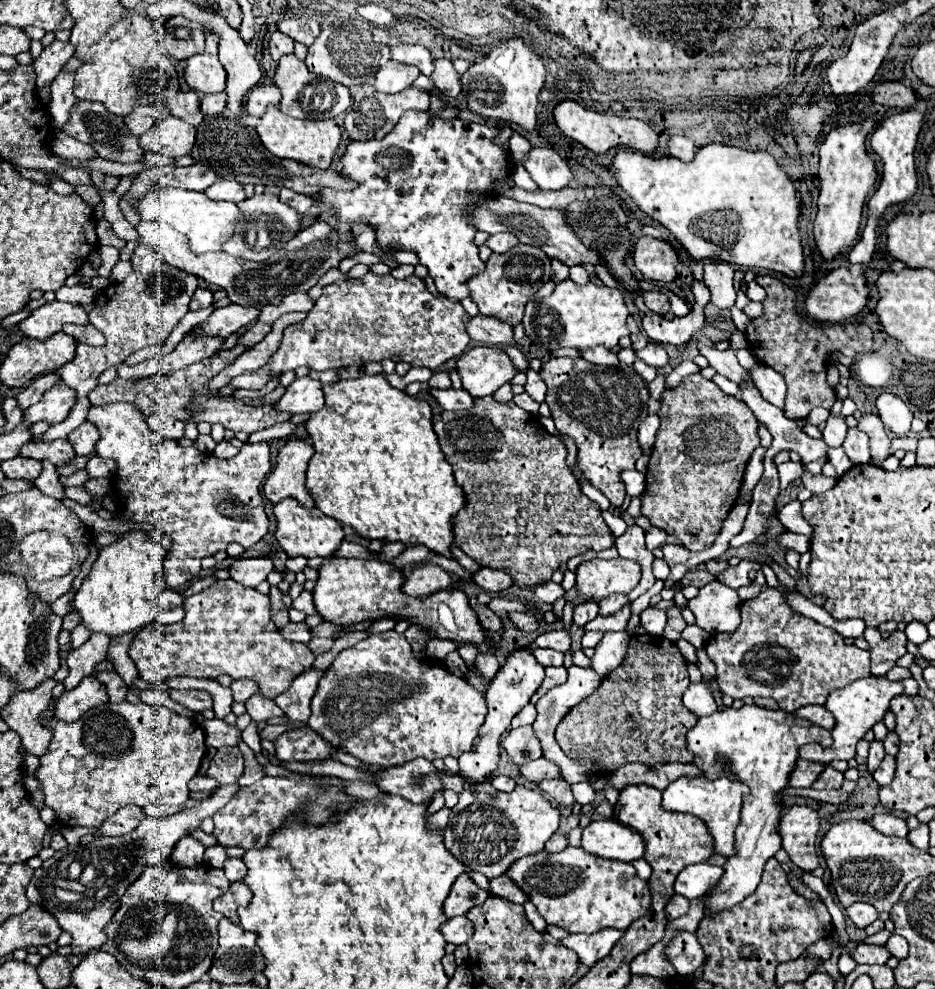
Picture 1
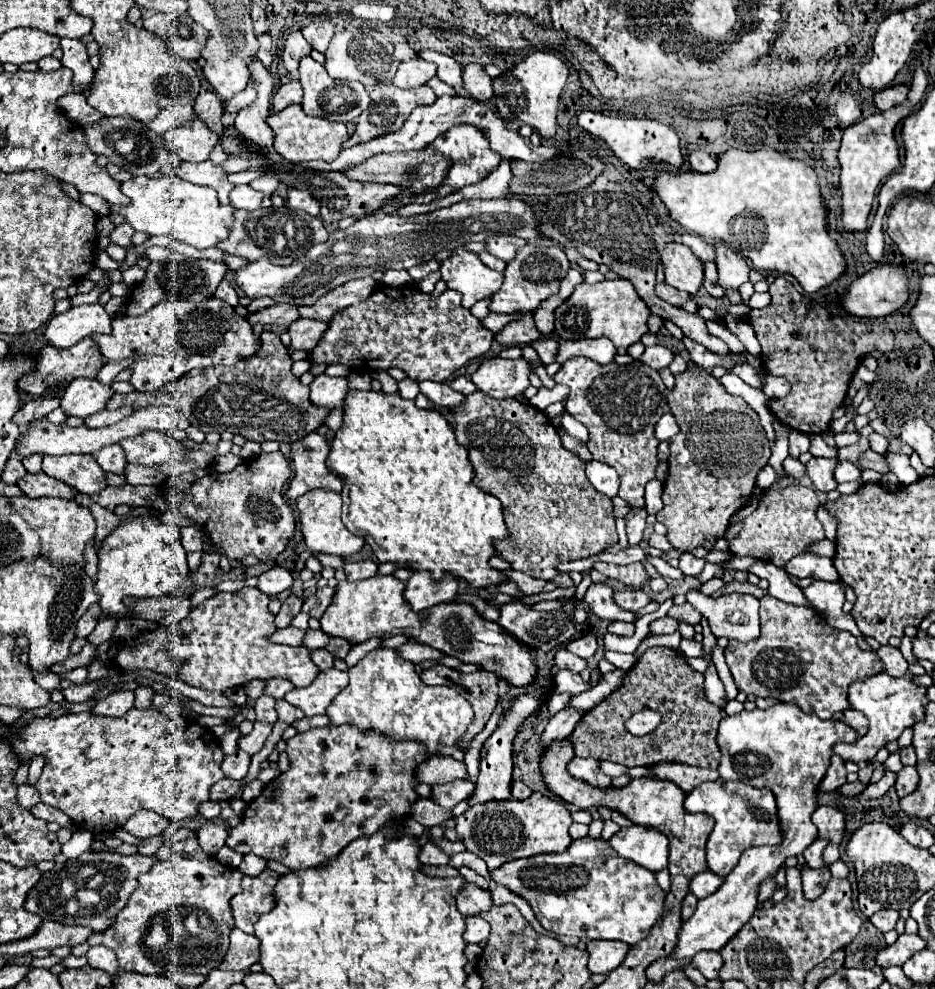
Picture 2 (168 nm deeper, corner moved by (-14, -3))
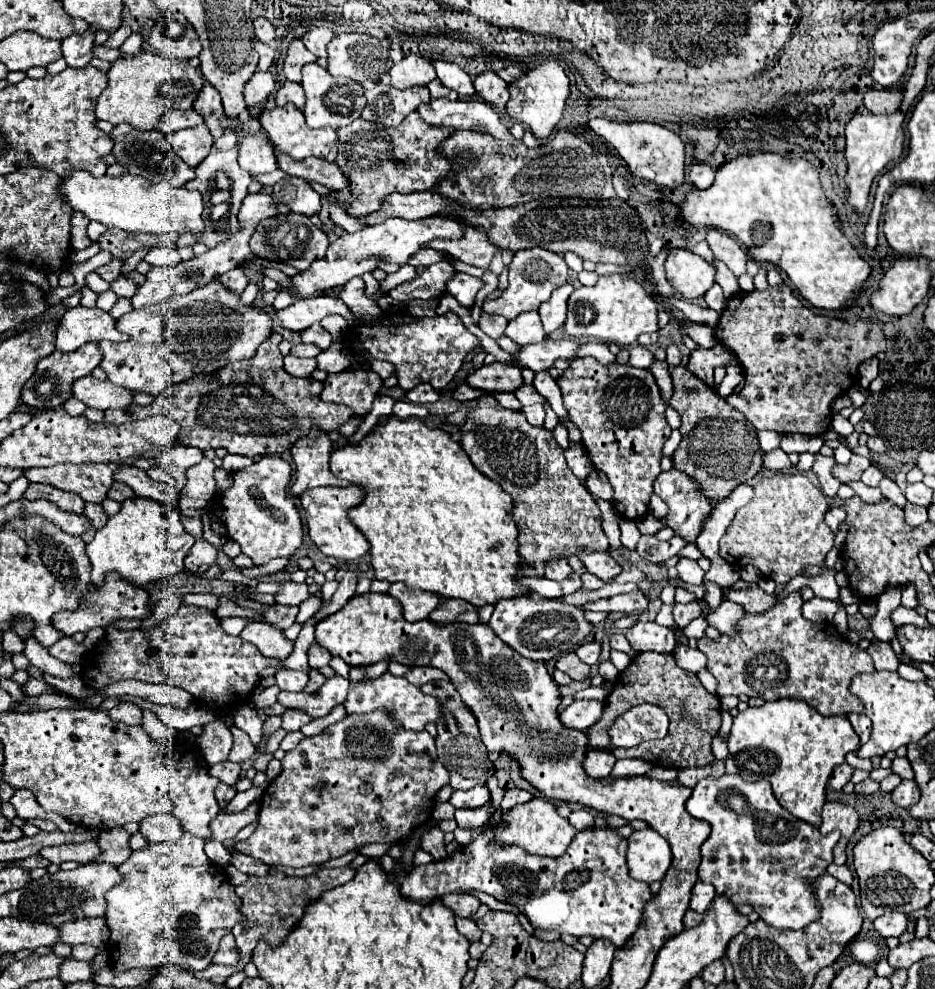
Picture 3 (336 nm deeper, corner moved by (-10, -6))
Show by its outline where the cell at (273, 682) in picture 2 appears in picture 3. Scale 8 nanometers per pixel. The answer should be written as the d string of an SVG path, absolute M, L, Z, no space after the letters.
M282 669L276 675L276 683L284 691L302 691L306 687L306 683L308 683L308 675L310 675L310 669L306 669L306 671Z

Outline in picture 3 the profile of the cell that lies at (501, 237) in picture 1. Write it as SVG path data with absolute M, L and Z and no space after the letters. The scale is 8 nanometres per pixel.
M468 227L464 231L464 237L460 237L460 239L454 239L454 241L432 241L426 247L444 251L450 257L454 257L454 259L458 259L462 263L468 263L468 265L474 265L474 267L482 267L482 269L488 269L494 253L496 253L496 247L486 239L486 233L476 231L472 227Z

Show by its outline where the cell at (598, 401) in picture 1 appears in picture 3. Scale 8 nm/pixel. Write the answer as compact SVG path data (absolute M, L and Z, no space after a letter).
M582 357L570 363L570 367L558 379L558 385L562 391L564 407L568 411L570 421L574 421L578 429L582 431L582 445L594 469L606 473L614 489L614 497L612 497L614 509L626 519L636 519L648 513L650 495L654 493L652 485L660 473L662 445L672 433L664 417L666 403L660 397L660 389L656 385L654 375L648 369L636 369L632 365L620 365L620 363L600 365L594 357Z

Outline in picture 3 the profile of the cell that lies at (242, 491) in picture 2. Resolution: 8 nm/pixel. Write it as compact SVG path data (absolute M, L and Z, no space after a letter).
M266 455L260 461L254 461L250 467L244 467L244 469L232 473L232 477L234 477L234 485L228 491L224 491L222 497L216 499L218 509L224 513L222 523L226 525L228 537L238 541L242 547L242 553L248 555L254 561L254 565L258 565L258 567L266 565L268 561L272 561L276 557L294 555L294 551L302 545L302 517L288 491L288 485L292 479L292 467L282 457Z

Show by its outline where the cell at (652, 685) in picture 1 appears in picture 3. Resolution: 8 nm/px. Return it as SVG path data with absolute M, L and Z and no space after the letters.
M654 651L638 653L632 663L626 667L624 673L620 673L614 681L616 699L608 701L604 707L602 719L592 725L586 733L590 739L590 747L596 749L610 749L608 739L606 739L606 729L612 725L612 721L628 711L630 707L638 703L656 703L660 705L668 717L670 717L670 729L664 739L658 741L648 741L638 747L630 749L612 749L612 753L618 759L644 759L650 763L658 763L660 767L674 767L674 769L686 769L686 767L704 767L714 763L714 753L712 753L712 741L720 729L720 701L716 695L708 693L704 685L698 681L698 677L692 671L680 669L674 661L672 655L662 655Z

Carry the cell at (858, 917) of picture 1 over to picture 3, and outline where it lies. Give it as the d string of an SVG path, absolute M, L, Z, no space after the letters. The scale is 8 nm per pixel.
M886 913L874 921L874 927L880 931L882 937L900 937L908 929L908 915L906 913Z

